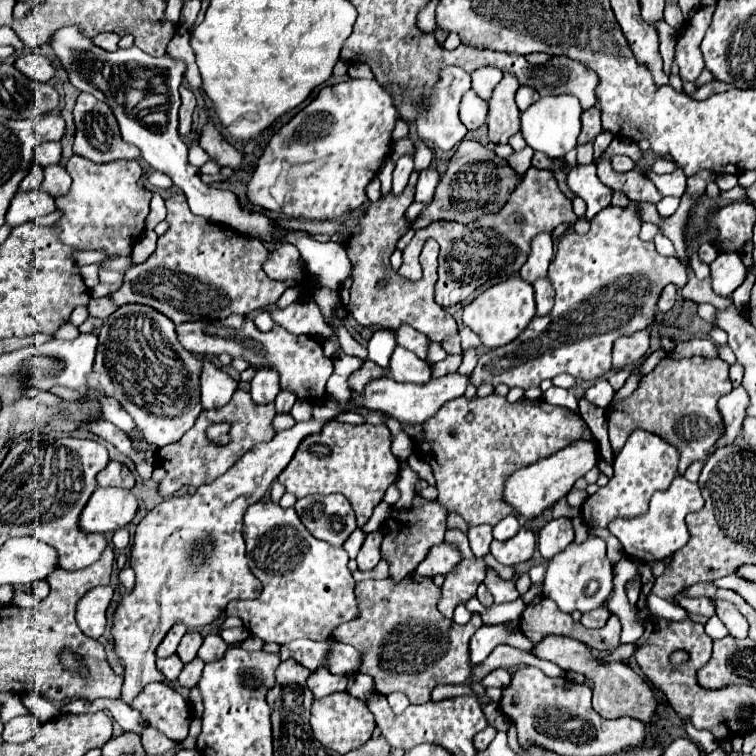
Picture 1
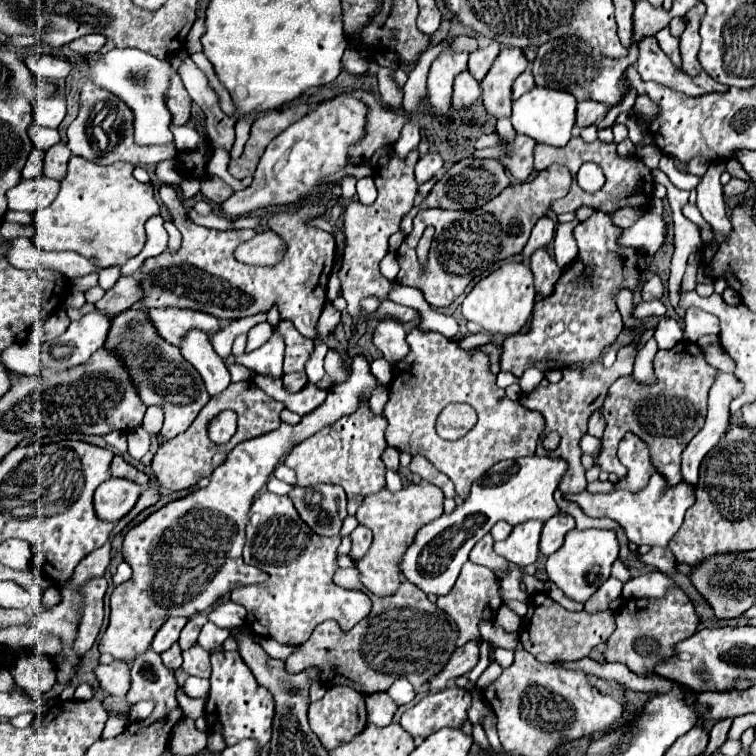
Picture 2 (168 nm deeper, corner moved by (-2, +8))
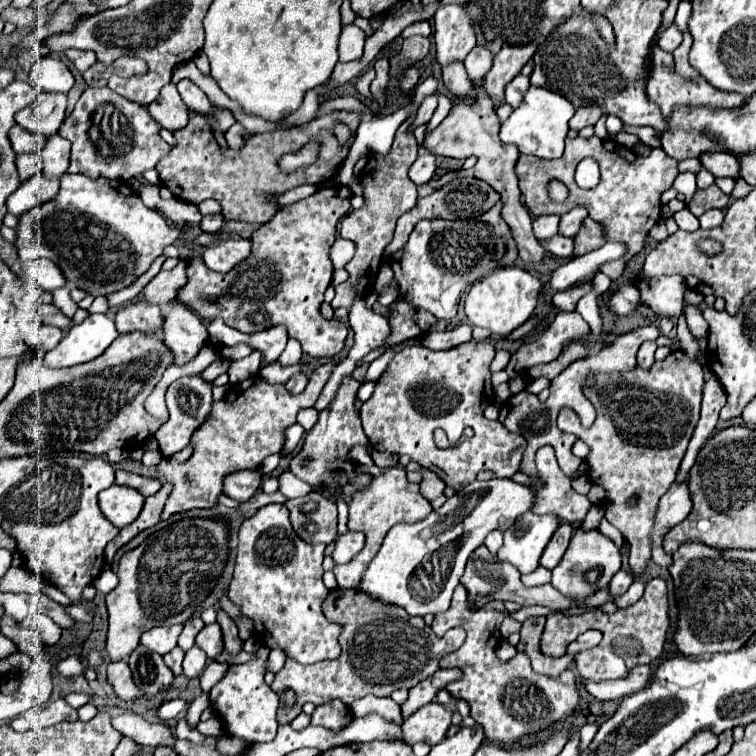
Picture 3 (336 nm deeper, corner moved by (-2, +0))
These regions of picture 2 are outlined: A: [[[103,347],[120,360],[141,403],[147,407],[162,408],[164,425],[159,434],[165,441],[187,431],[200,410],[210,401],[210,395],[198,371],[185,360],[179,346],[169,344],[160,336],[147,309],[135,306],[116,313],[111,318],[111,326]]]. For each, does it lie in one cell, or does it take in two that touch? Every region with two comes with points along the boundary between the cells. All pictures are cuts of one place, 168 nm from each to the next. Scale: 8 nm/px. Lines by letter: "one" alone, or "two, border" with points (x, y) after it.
A: one

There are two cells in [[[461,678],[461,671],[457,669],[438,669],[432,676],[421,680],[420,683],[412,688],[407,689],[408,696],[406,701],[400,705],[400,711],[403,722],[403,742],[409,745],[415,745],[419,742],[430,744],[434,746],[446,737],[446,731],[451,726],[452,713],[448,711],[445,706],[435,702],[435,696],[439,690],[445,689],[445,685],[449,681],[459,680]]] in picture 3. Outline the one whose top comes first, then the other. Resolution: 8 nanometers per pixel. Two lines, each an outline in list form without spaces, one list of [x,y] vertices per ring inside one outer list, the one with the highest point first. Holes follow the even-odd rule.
[[[438,669],[432,676],[407,689],[406,701],[400,705],[402,719],[408,718],[419,708],[435,701],[435,696],[439,690],[445,689],[445,685],[449,681],[459,680],[460,678],[461,671],[457,671],[457,669]]]
[[[432,701],[403,719],[403,742],[409,745],[426,742],[433,747],[445,739],[452,716],[445,706]]]

